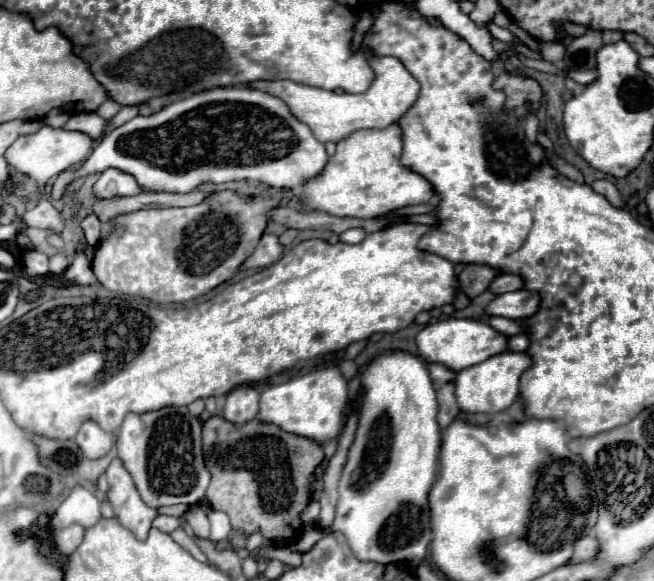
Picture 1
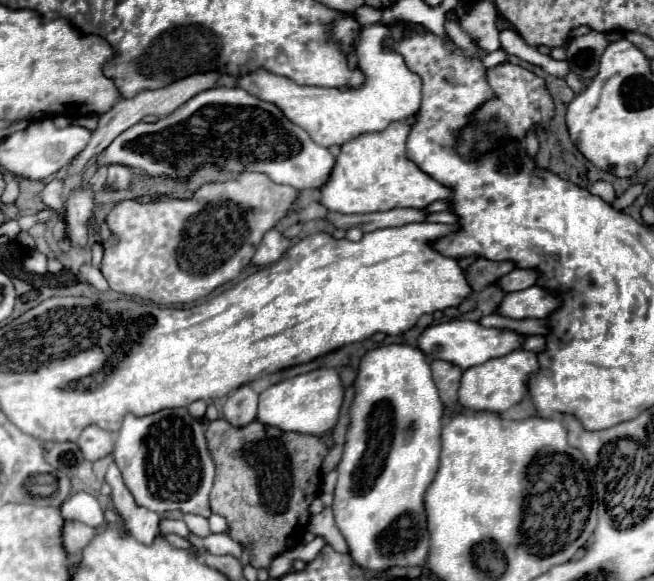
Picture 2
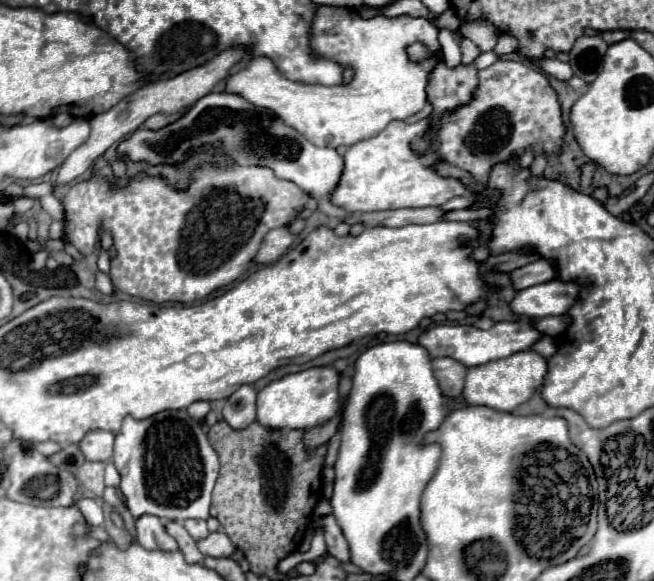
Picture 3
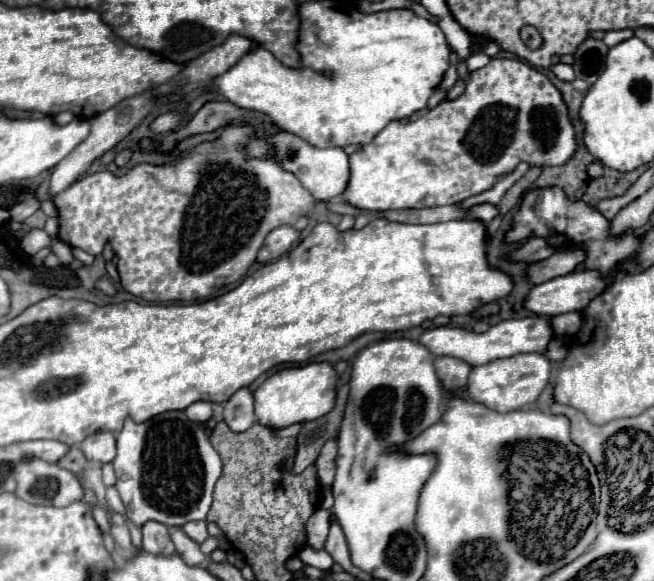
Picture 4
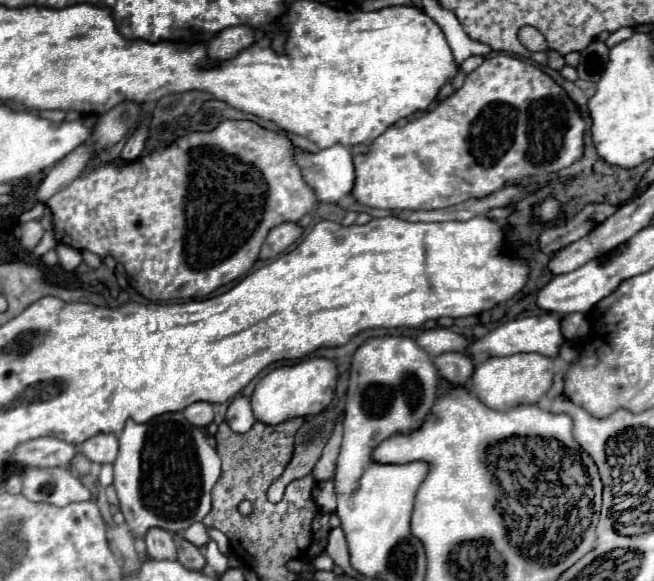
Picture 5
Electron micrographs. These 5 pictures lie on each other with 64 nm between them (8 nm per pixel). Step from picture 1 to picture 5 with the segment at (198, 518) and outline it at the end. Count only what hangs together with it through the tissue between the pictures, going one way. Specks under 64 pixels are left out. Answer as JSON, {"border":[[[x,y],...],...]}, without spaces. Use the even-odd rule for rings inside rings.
{"border":[[[194,522],[190,528],[186,528],[186,532],[182,532],[182,536],[186,540],[190,540],[192,544],[196,544],[198,548],[204,548],[208,544],[208,540],[210,540],[208,530],[206,530],[206,526],[202,522]]]}

